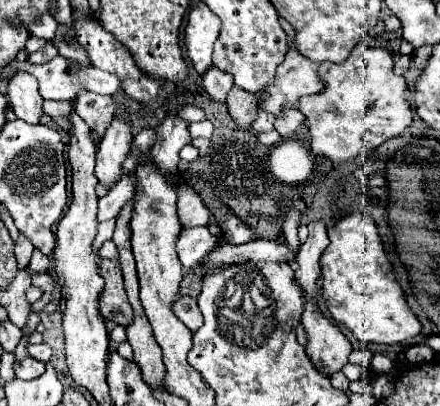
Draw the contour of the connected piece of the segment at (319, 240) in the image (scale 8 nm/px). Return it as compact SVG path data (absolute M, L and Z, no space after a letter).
M315 221L309 225L309 239L301 245L297 253L297 269L295 269L295 281L305 297L317 301L317 281L321 277L319 271L319 257L329 245L327 239L327 227L321 221Z

